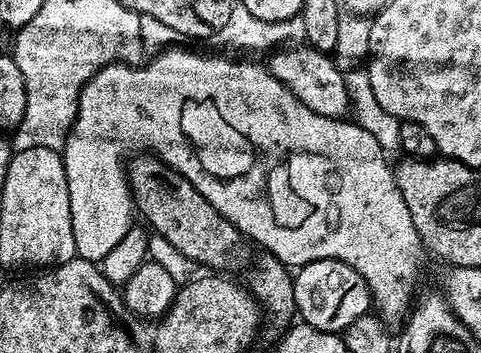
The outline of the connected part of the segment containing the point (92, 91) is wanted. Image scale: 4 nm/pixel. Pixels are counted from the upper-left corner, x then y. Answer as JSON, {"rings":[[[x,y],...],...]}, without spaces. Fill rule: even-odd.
{"rings":[[[168,49],[165,53],[158,54],[153,61],[148,59],[138,65],[119,63],[107,65],[90,78],[86,87],[82,87],[80,92],[76,118],[72,124],[72,130],[68,132],[68,141],[62,150],[66,182],[69,183],[74,247],[76,256],[83,261],[103,262],[104,257],[110,255],[114,247],[118,247],[122,235],[126,235],[126,231],[134,228],[134,221],[132,221],[134,202],[132,186],[128,184],[126,158],[137,151],[147,151],[166,162],[171,169],[177,169],[239,233],[249,242],[257,241],[264,251],[277,257],[283,265],[299,267],[307,261],[315,261],[322,257],[335,257],[336,260],[354,267],[354,271],[358,271],[366,279],[368,290],[372,292],[375,308],[385,321],[395,323],[400,316],[401,320],[409,312],[414,301],[412,292],[416,289],[416,276],[420,273],[420,264],[423,263],[424,257],[426,258],[426,250],[414,227],[410,207],[406,207],[406,199],[402,199],[402,191],[398,191],[393,166],[391,164],[388,166],[389,158],[382,151],[382,147],[378,147],[378,139],[374,139],[374,135],[370,135],[370,131],[356,124],[355,120],[333,119],[310,111],[310,107],[306,107],[274,76],[267,64],[255,65],[252,61],[231,61],[228,57],[203,57],[202,54],[195,53],[192,49]]]}

